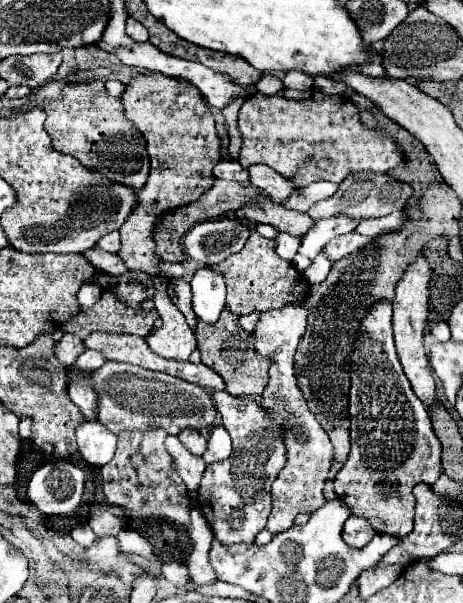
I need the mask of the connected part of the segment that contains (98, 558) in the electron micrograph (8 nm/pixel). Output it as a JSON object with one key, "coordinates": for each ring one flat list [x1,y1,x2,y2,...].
{"coordinates":[[100,536,92,546,82,550,82,564,92,572,114,574,122,578,128,586,134,586,136,578,146,574,146,570,132,562,130,554,120,550,116,536]]}

